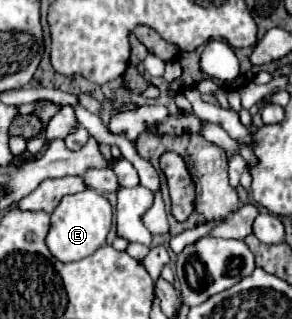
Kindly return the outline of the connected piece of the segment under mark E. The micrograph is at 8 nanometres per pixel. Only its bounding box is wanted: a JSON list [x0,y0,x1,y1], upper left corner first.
[46,189,112,263]

